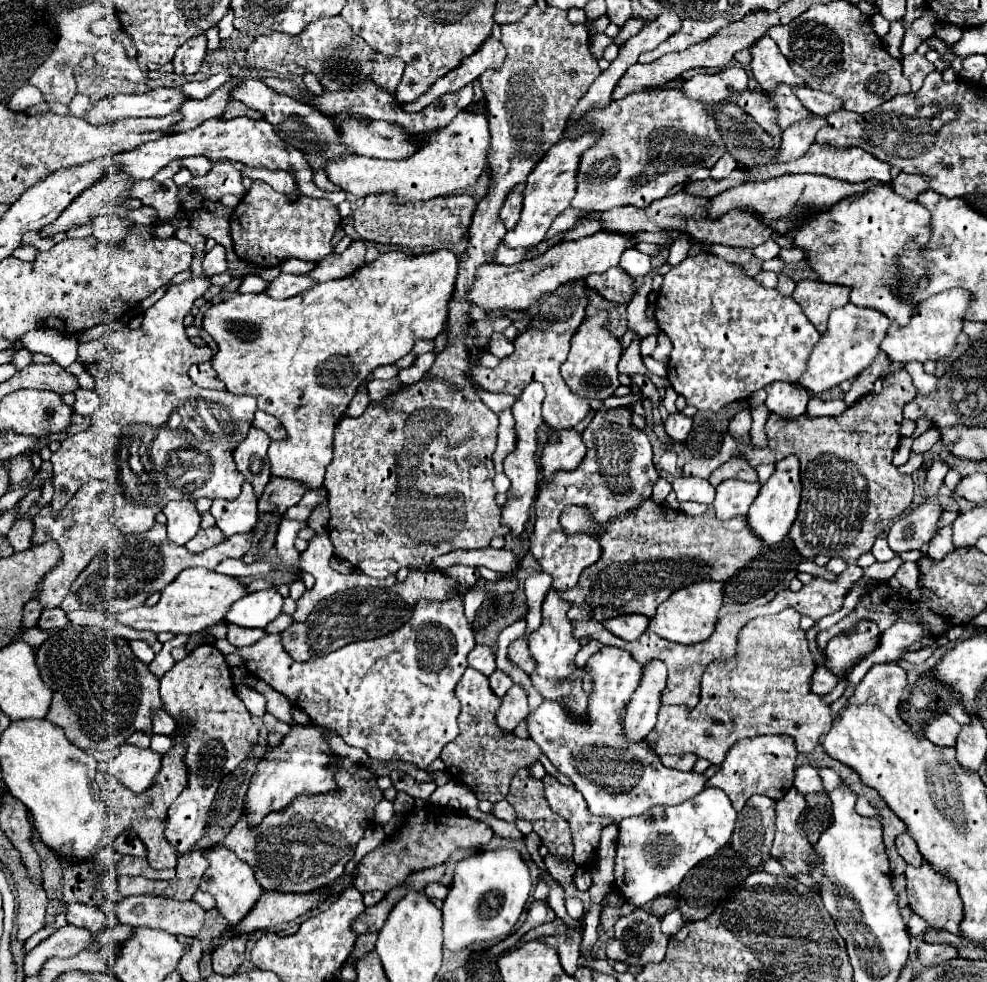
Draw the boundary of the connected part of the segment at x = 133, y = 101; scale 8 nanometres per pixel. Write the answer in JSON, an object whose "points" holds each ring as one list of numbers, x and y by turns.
{"points":[[155,88,135,96,109,96,93,104,87,122,99,126,123,118,167,116,171,112,177,112,185,100,189,100,189,96,183,94,179,88]]}

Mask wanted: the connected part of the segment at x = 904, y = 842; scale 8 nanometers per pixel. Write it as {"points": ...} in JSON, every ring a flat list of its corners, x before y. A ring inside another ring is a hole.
{"points":[[903,832,903,834,897,838,895,848,897,848,899,856,901,856,907,864,911,864,911,866,919,866,919,862,923,862,923,856,919,854,917,844,915,844,915,840,913,840,909,834]]}

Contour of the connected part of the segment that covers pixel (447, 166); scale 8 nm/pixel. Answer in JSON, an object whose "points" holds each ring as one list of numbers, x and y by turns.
{"points":[[459,112,449,126,431,130,427,132,427,136,429,138,407,160,393,162,365,156,347,156,343,158,343,162,329,162,325,172,335,186,355,196,393,192,399,202,415,202,467,190,477,182,483,168,487,168,487,150,491,136,485,114]]}

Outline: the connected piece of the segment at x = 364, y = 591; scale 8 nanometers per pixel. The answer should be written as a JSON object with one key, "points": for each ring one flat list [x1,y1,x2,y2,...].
{"points":[[421,570,411,572,405,582,397,582,391,588,355,588,339,592,337,596,325,598,313,608,313,612,309,614,309,618,313,620,293,622,289,628,285,628,281,632,283,648,287,650,287,654,291,654,295,662,307,662,311,658,339,650,349,642,371,640,399,630,399,626,403,626,411,618,411,610,419,600,445,602,451,596,461,596,461,594,463,592,459,592,459,584,453,578,441,572,421,572]]}

